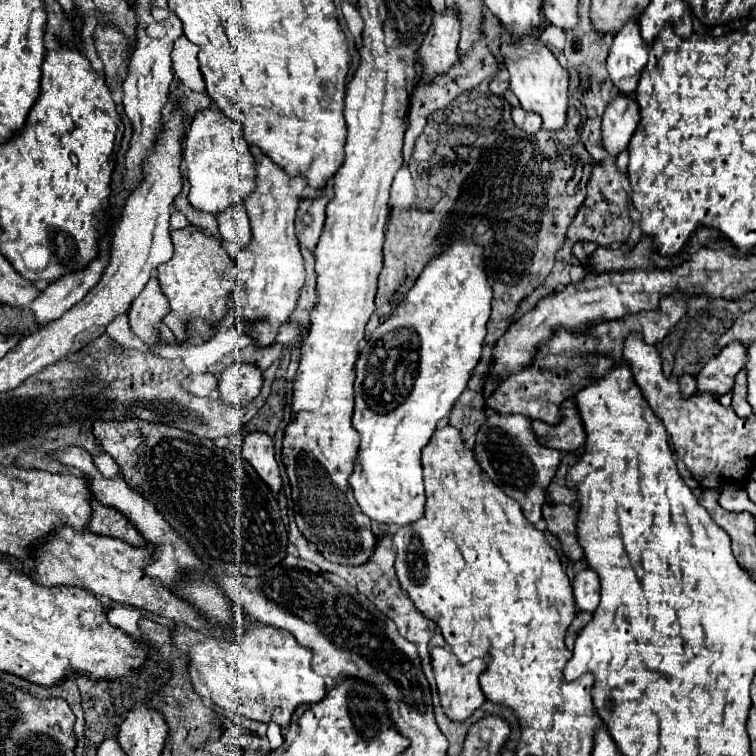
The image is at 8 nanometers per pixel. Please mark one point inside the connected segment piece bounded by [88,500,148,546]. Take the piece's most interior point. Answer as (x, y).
(107, 521)

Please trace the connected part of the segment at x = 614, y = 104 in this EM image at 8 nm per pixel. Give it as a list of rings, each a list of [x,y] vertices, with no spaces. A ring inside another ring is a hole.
[[[616,96],[602,116],[602,146],[610,156],[618,156],[628,148],[636,130],[640,112],[630,96]]]

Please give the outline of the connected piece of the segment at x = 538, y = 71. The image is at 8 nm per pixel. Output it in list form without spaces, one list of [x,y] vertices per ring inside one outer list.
[[[522,36],[516,42],[502,42],[500,46],[504,68],[510,72],[510,90],[520,100],[526,112],[542,116],[542,126],[548,130],[560,130],[566,122],[568,108],[568,72],[560,66],[556,56],[538,36]]]

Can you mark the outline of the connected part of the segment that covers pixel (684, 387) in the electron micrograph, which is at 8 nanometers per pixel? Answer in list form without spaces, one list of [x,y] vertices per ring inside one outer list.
[[[684,374],[684,376],[678,378],[678,384],[680,384],[680,394],[682,394],[682,398],[690,398],[690,396],[696,392],[696,380],[694,380],[694,376]]]

